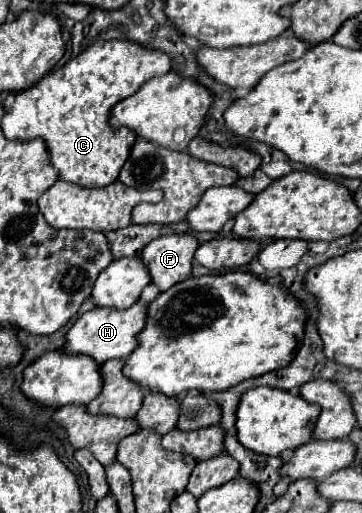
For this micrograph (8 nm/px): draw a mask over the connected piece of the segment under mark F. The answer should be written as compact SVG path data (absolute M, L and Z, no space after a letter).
M168 234L152 240L142 250L142 258L150 270L152 284L164 292L186 280L192 272L196 248L198 240L190 234Z

